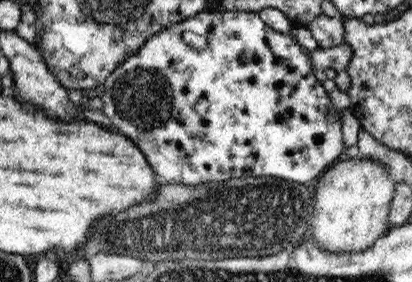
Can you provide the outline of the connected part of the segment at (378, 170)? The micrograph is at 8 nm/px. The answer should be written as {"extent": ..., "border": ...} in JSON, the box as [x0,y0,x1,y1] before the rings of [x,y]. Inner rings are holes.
{"extent":[311,156,395,254],"border":[[[344,156],[327,169],[312,188],[314,190],[315,212],[312,212],[311,232],[315,238],[314,246],[319,249],[325,248],[322,252],[329,252],[329,254],[364,252],[365,249],[371,248],[379,240],[379,234],[383,230],[387,230],[387,228],[383,228],[383,222],[387,222],[387,212],[390,211],[390,202],[394,198],[395,186],[389,177],[387,168],[379,161]]]}

